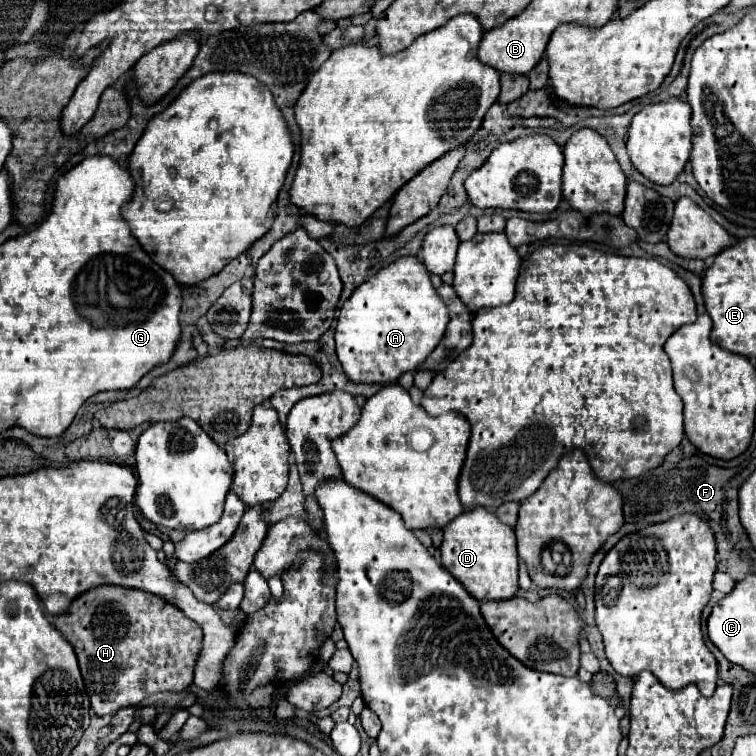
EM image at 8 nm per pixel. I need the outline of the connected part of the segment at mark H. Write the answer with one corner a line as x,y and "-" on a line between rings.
99,585
81,593
65,613
57,615
55,627
77,653
91,709
99,717
113,715
121,707
139,705
145,697
161,691
185,691
193,683
193,669
203,645
203,631
199,625
187,619
175,605
159,595
119,585

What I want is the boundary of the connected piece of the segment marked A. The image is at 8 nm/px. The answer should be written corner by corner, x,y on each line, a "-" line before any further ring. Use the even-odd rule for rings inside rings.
413,255
399,257
391,265
369,277
365,283
361,283
341,307
335,327
337,359
347,379
353,383
395,383
403,373
413,373
431,355
431,351
441,341
449,319
449,309
433,287
427,267

